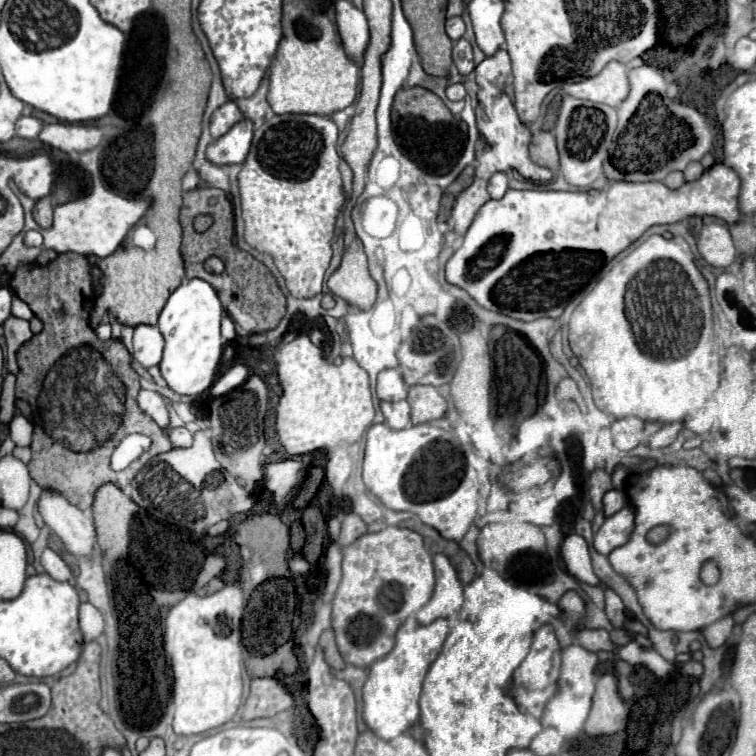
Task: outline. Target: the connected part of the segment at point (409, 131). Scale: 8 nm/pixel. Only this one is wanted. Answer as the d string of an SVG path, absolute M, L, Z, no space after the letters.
M406 87L396 93L392 105L392 127L402 151L424 171L434 175L448 173L456 165L468 139L466 125L448 111L438 95L424 87Z

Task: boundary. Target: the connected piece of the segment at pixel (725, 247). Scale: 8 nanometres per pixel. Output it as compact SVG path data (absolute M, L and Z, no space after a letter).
M708 223L698 235L698 251L712 267L726 269L736 259L736 249L728 227L722 223Z

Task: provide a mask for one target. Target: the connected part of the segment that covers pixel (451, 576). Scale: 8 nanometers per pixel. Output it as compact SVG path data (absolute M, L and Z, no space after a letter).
M434 555L436 587L432 599L416 613L420 625L430 625L436 619L448 619L462 609L462 583L456 577L454 567L446 555Z

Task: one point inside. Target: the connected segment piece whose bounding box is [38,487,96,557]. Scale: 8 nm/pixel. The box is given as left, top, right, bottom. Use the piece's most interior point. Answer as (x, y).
(76, 530)

